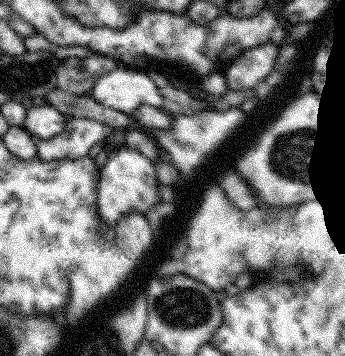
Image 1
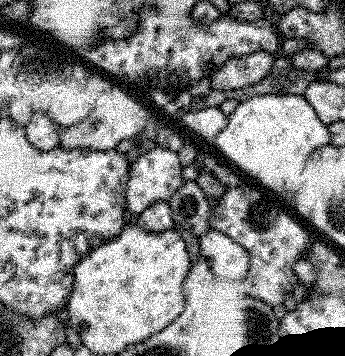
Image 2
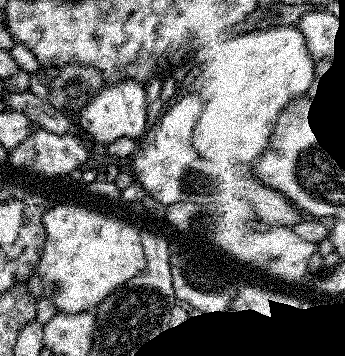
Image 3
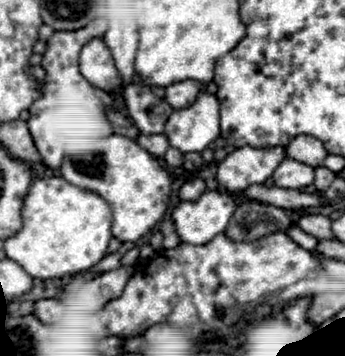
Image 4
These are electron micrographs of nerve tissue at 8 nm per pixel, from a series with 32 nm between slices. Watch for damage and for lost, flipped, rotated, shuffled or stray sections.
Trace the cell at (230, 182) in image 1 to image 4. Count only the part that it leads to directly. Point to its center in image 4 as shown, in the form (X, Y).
(15, 135)

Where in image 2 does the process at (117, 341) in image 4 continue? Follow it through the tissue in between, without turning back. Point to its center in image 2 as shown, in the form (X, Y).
(248, 12)

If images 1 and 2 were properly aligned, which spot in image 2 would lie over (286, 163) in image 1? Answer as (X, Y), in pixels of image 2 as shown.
(343, 210)

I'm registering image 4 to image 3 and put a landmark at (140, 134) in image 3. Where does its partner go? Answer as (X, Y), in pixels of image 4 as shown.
(175, 209)

